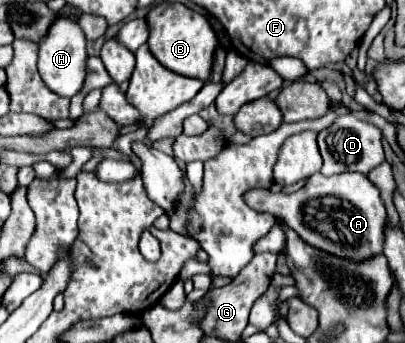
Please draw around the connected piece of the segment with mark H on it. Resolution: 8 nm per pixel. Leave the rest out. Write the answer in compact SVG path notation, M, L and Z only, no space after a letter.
M56 17L48 33L38 43L38 71L44 83L58 95L74 97L84 83L84 61L86 61L86 37L80 25L70 17Z

